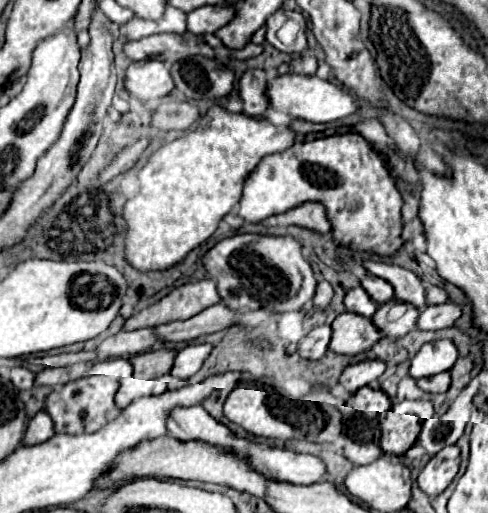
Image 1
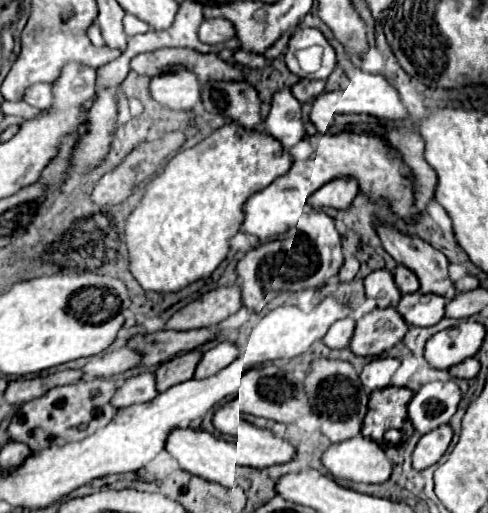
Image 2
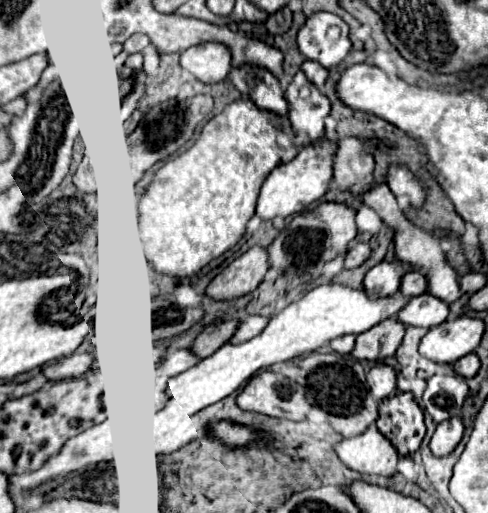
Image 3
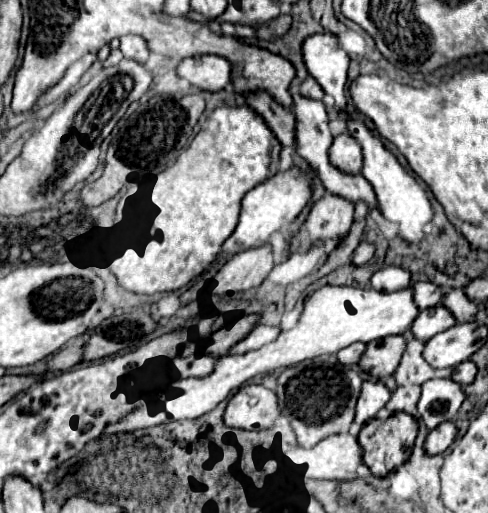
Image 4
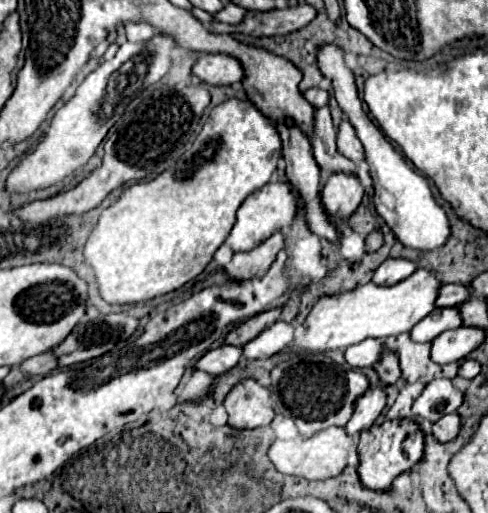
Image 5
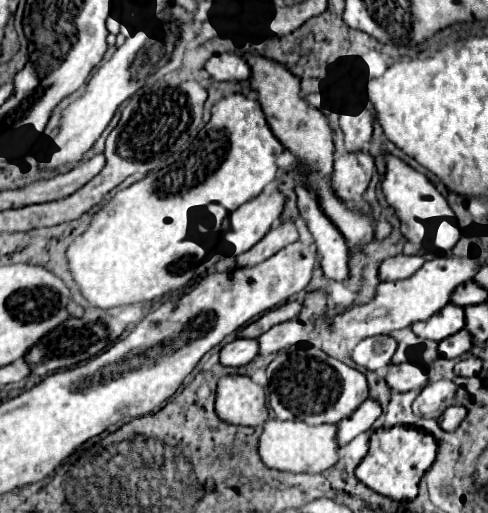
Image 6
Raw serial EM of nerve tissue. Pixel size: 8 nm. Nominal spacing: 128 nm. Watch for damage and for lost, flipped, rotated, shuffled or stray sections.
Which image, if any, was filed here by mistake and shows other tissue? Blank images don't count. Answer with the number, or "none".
none

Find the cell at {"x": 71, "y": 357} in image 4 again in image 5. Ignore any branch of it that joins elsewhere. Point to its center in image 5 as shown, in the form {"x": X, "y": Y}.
{"x": 40, "y": 365}

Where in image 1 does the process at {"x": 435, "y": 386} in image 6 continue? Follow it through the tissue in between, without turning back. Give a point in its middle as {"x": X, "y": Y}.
{"x": 442, "y": 427}

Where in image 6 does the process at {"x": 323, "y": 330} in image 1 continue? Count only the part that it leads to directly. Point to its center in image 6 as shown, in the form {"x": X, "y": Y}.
{"x": 373, "y": 353}

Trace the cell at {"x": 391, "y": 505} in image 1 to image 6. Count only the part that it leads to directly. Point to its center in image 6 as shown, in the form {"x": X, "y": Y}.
{"x": 287, "y": 446}

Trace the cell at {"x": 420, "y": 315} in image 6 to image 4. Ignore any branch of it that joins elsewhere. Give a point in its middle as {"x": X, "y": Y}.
{"x": 334, "y": 318}

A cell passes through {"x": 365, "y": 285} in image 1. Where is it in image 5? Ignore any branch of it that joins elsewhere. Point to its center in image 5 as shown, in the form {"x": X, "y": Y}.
{"x": 450, "y": 296}

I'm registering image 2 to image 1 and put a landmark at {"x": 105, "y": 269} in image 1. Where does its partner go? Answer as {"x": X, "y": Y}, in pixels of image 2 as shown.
{"x": 119, "y": 284}

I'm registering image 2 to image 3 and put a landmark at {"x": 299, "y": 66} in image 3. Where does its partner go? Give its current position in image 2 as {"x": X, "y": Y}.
{"x": 293, "y": 88}

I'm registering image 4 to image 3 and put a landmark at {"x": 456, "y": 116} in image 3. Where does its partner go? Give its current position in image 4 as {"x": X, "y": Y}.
{"x": 441, "y": 127}

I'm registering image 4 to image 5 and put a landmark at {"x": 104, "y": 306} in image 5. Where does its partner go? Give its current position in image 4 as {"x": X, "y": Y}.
{"x": 104, "y": 306}

